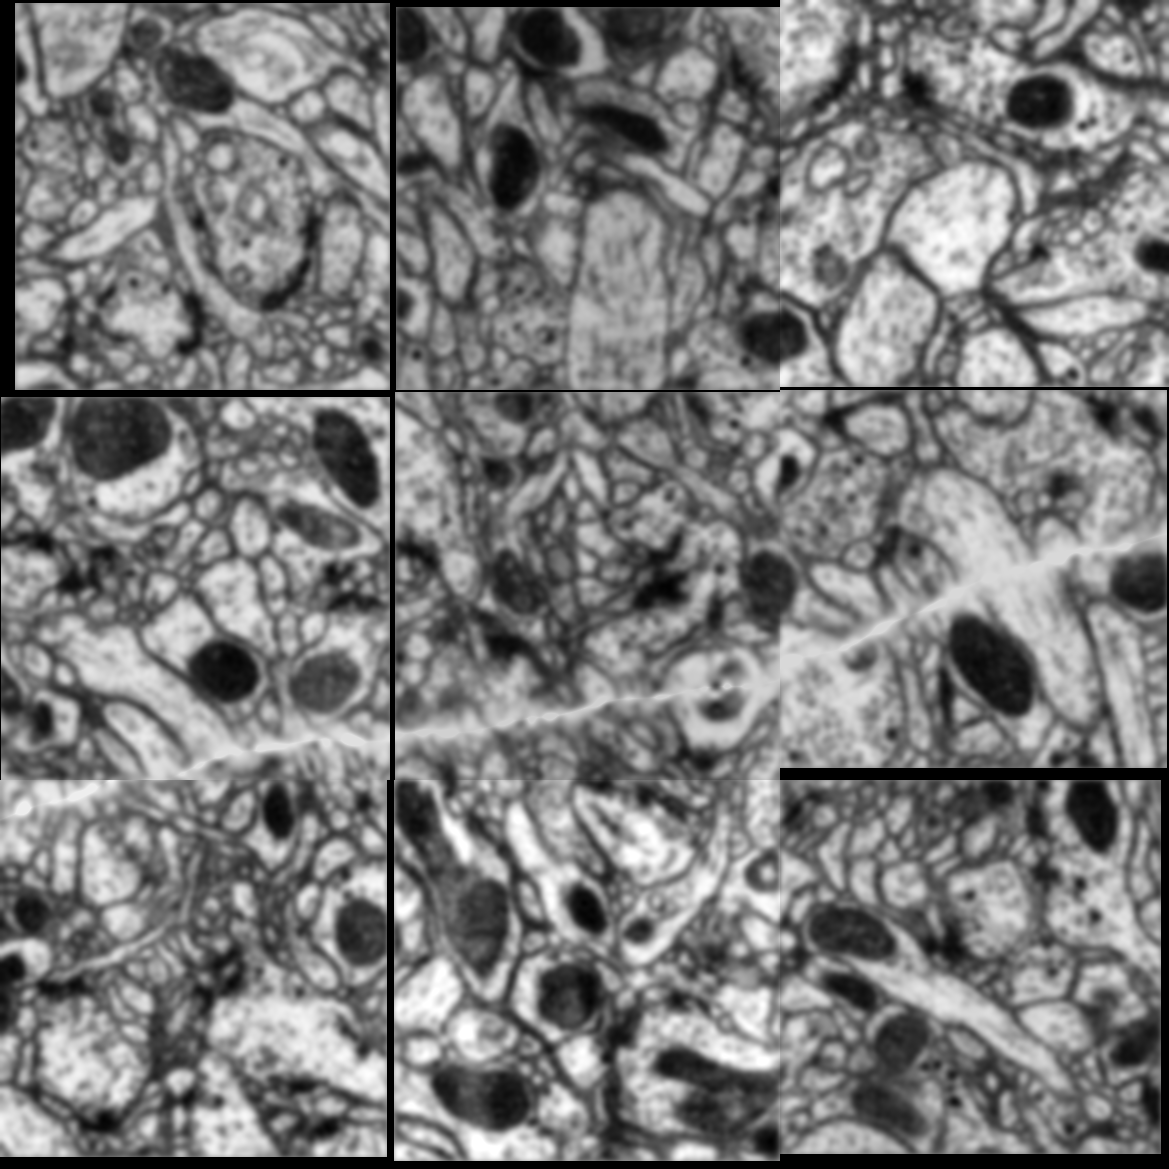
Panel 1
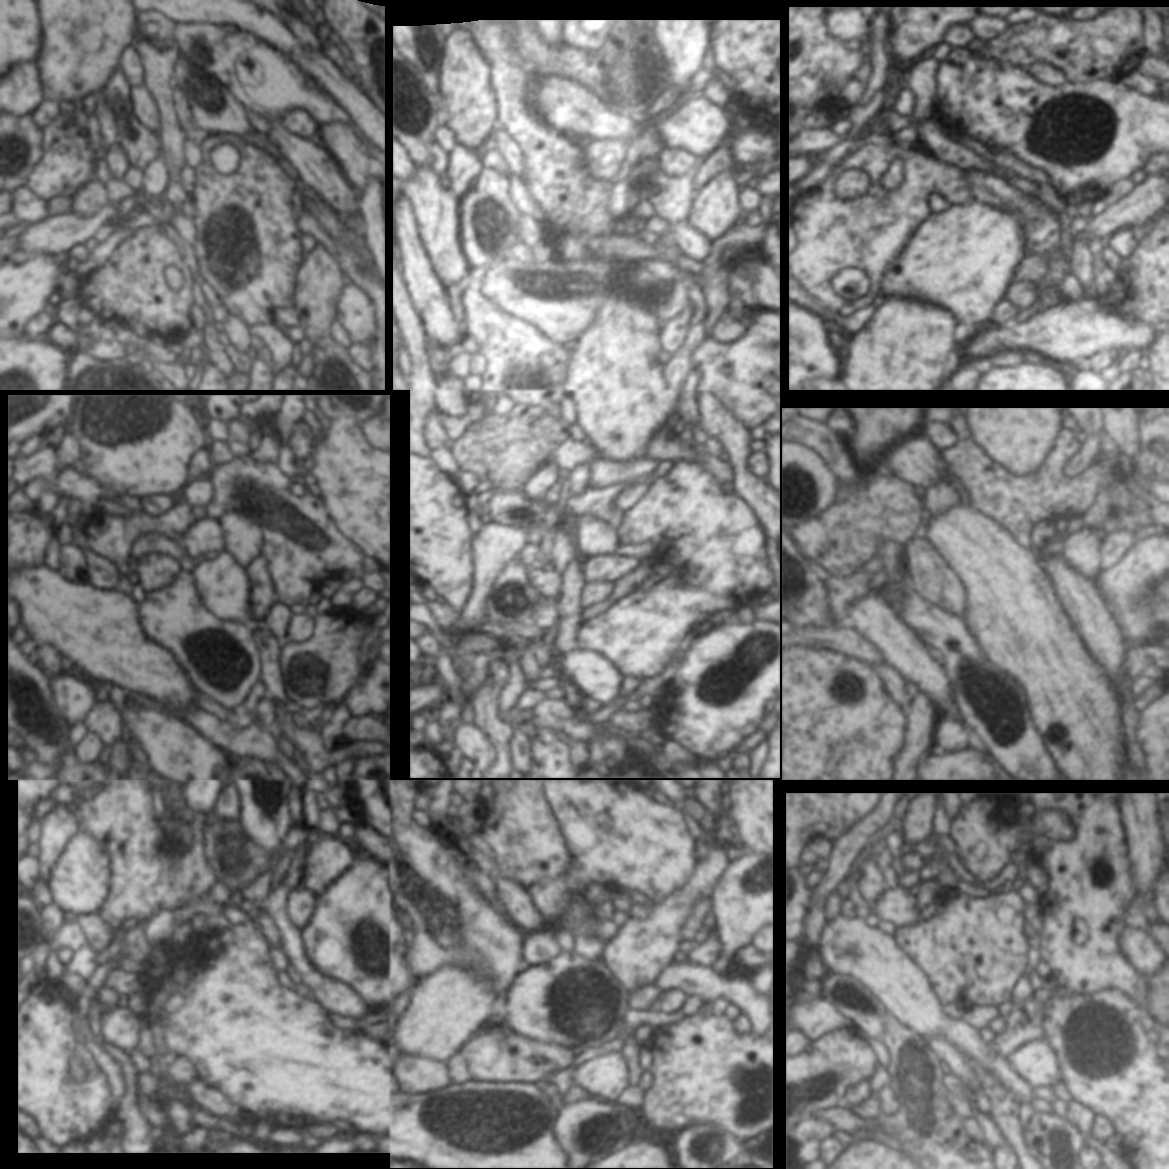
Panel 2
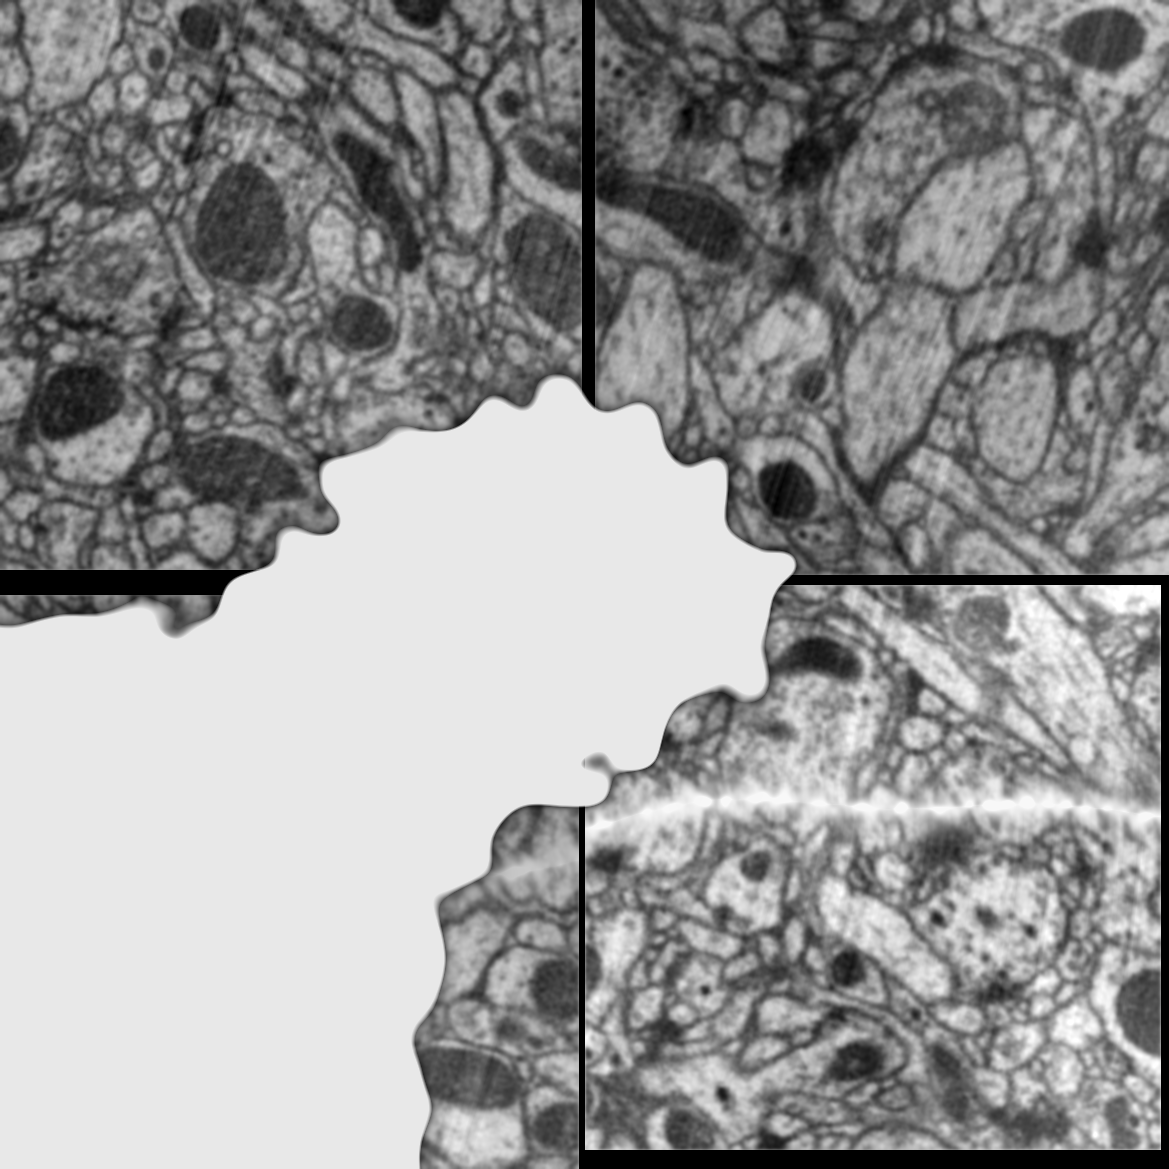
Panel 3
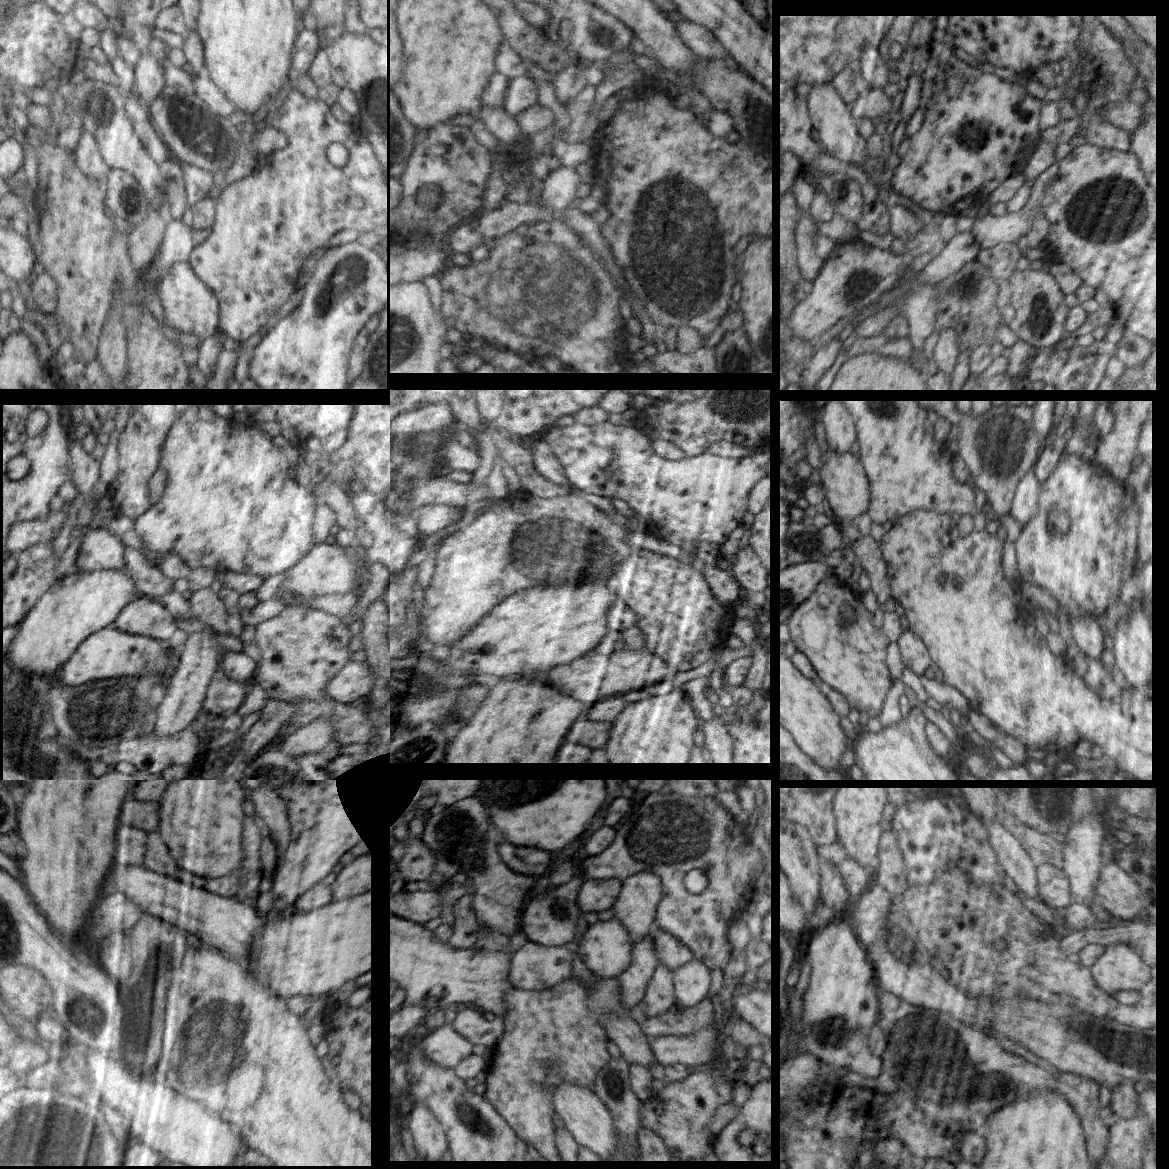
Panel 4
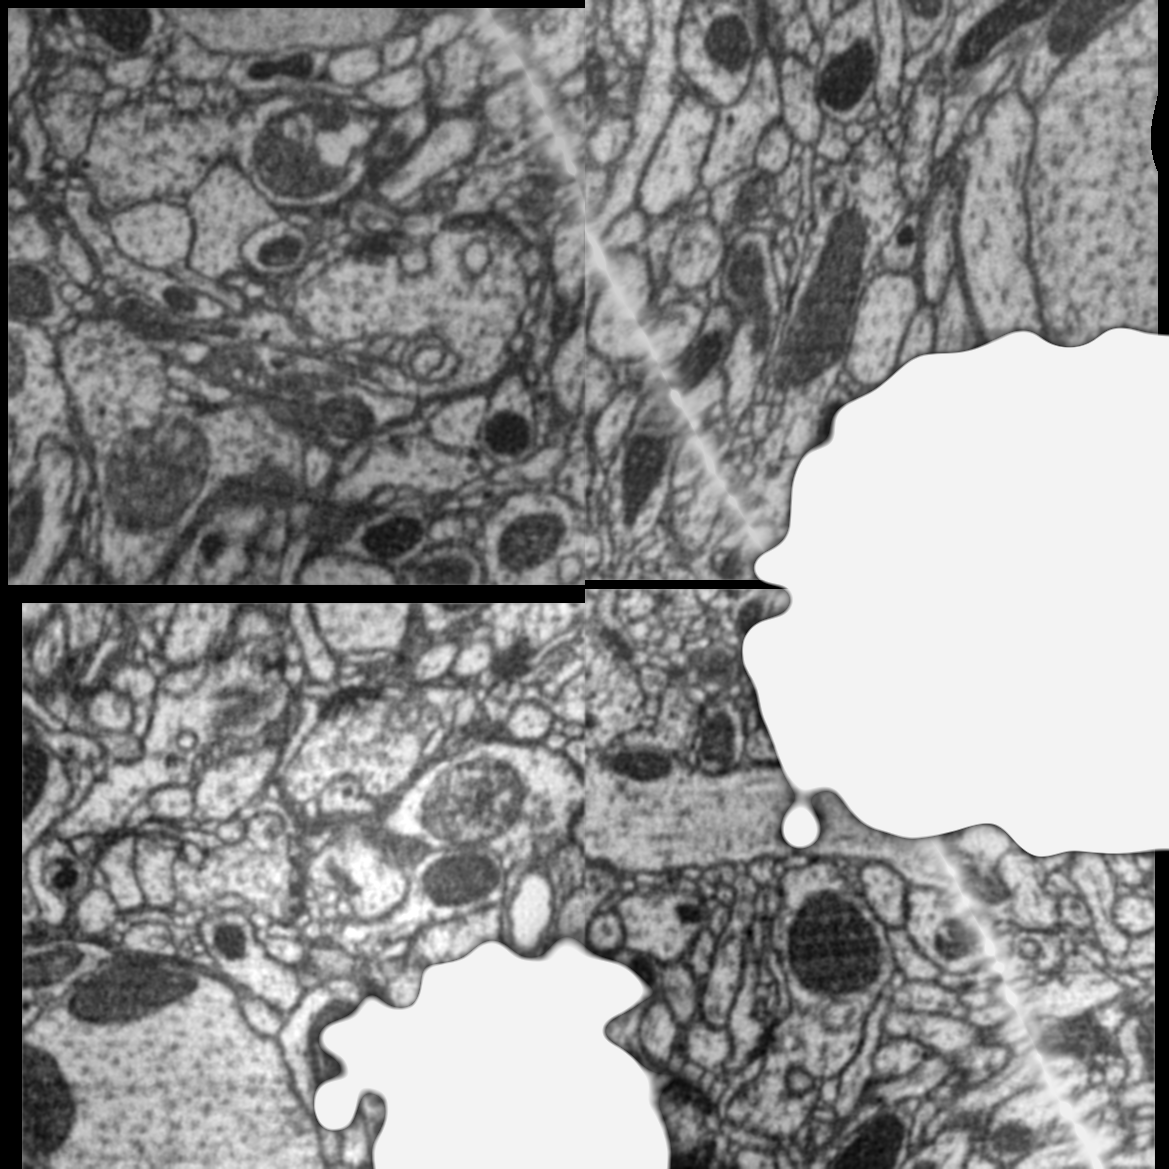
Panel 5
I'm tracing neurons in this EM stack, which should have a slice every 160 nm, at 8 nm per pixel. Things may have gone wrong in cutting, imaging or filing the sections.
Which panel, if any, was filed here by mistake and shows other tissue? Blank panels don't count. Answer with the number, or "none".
5

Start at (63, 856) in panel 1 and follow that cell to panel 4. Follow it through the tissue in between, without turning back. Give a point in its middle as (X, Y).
(430, 1142)

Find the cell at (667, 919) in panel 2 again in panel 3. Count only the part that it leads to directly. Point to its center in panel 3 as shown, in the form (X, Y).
(619, 940)

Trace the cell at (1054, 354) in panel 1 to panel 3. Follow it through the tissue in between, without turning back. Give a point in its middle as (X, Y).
(1080, 400)

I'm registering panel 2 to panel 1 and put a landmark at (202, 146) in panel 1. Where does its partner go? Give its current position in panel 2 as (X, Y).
(202, 147)

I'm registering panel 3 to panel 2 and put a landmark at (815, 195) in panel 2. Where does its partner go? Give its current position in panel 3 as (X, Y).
(855, 119)

